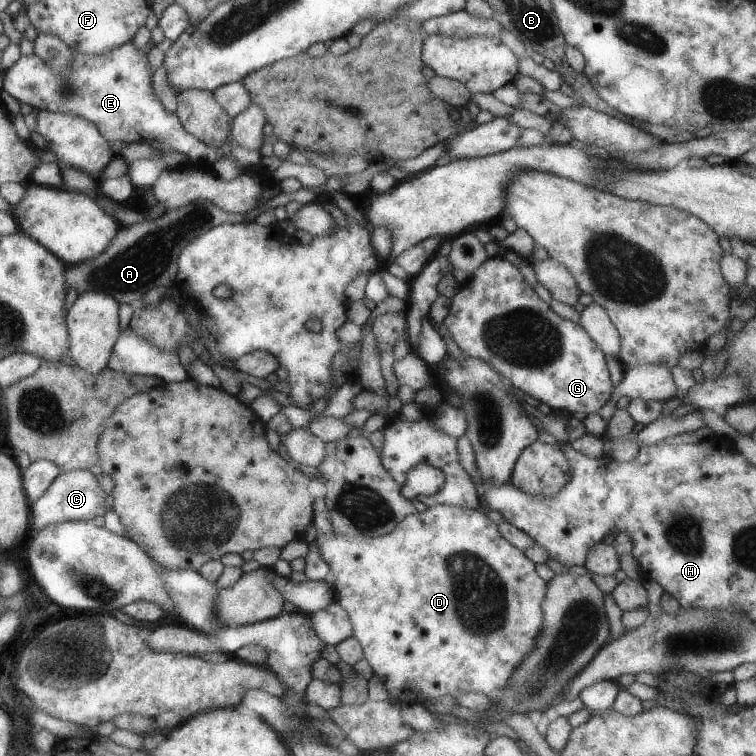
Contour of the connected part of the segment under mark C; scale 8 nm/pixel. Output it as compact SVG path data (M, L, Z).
M75 469L64 473L59 473L48 489L37 499L30 503L30 524L29 532L48 524L60 523L63 521L89 521L95 516L104 516L105 498L107 495L103 488L97 483L96 476L89 469Z

